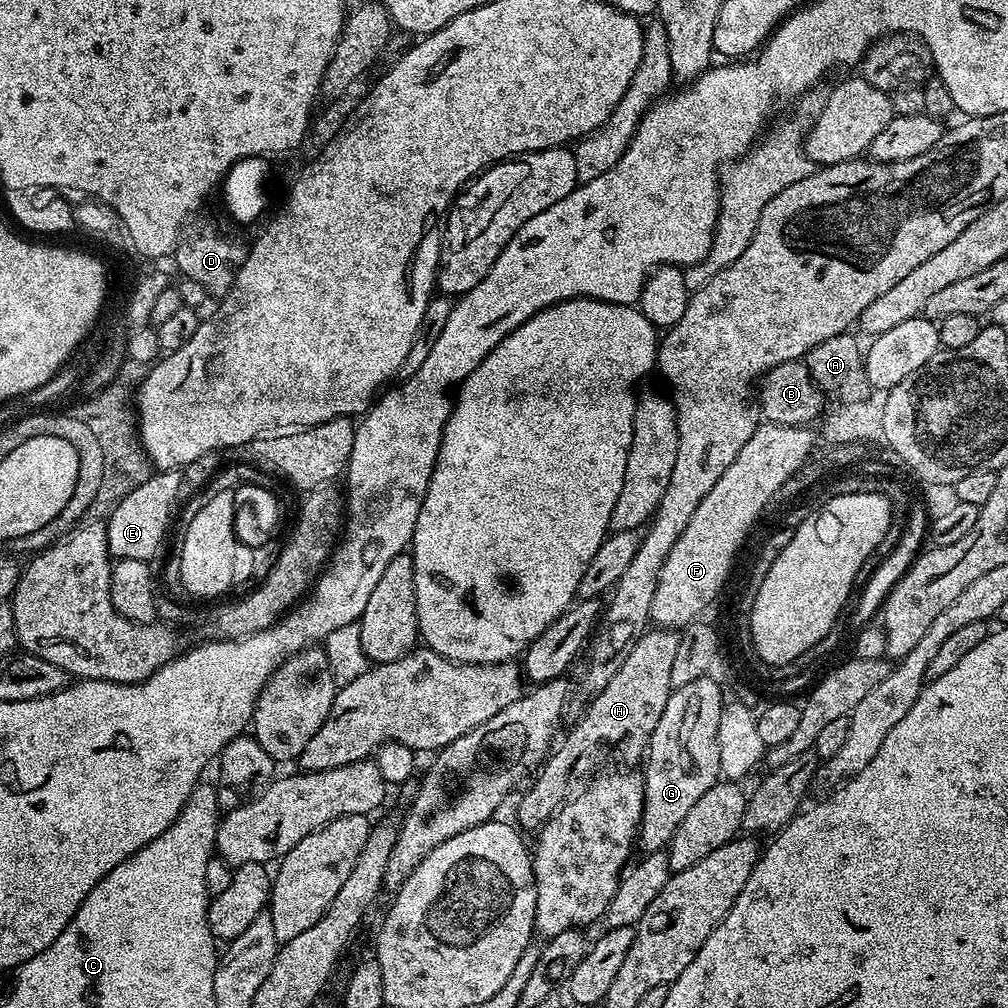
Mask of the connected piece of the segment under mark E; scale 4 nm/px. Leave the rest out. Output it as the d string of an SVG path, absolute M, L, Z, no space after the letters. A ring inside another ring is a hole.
M176 470L157 471L138 490L126 494L122 502L108 517L108 554L116 560L147 560L160 548L164 535L168 532L168 523L172 520L172 507L178 504L178 482L180 472Z

